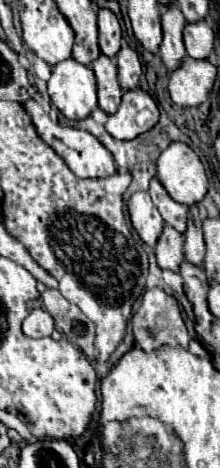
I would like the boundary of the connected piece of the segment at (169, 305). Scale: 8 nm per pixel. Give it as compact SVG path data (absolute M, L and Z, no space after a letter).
M146 288L140 308L132 314L136 346L152 352L162 344L188 346L188 332L174 296L160 288Z

